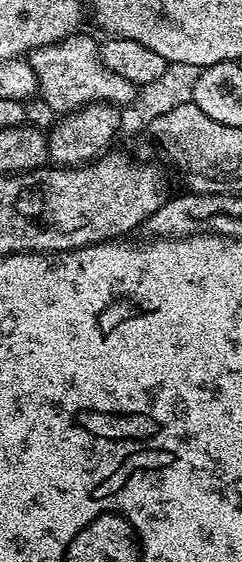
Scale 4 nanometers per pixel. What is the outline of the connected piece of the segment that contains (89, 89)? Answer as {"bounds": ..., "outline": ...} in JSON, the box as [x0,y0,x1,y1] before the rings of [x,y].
{"bounds":[29,34,137,114],"outline":[[[88,34],[82,35],[69,36],[59,44],[40,46],[35,52],[29,53],[30,65],[38,79],[37,95],[57,114],[74,112],[92,103],[111,103],[123,108],[134,101],[137,85],[104,67],[99,58],[99,41],[96,42]]]}

